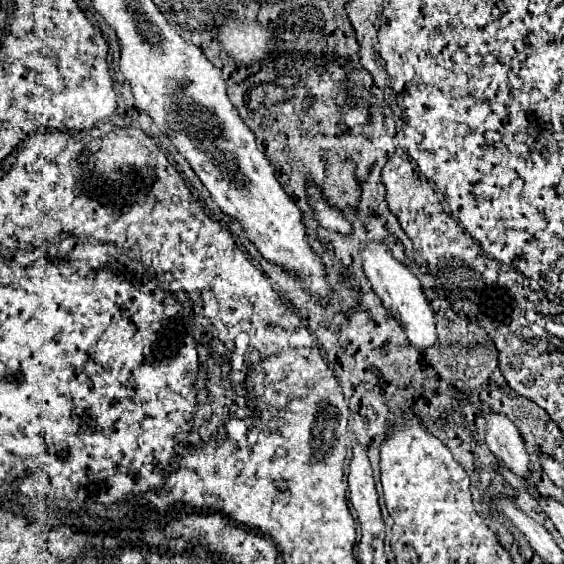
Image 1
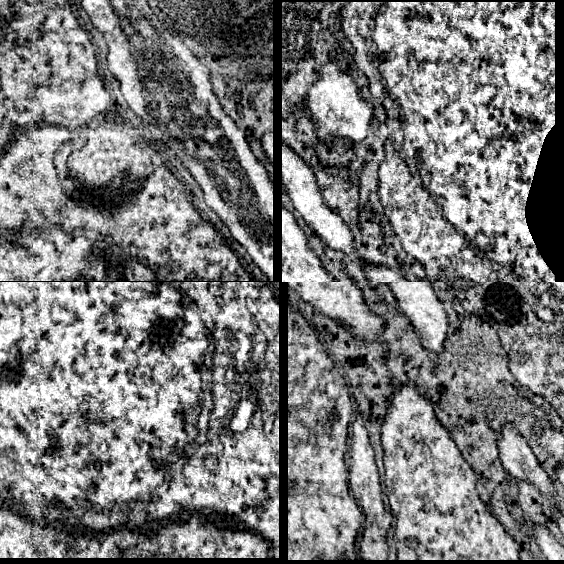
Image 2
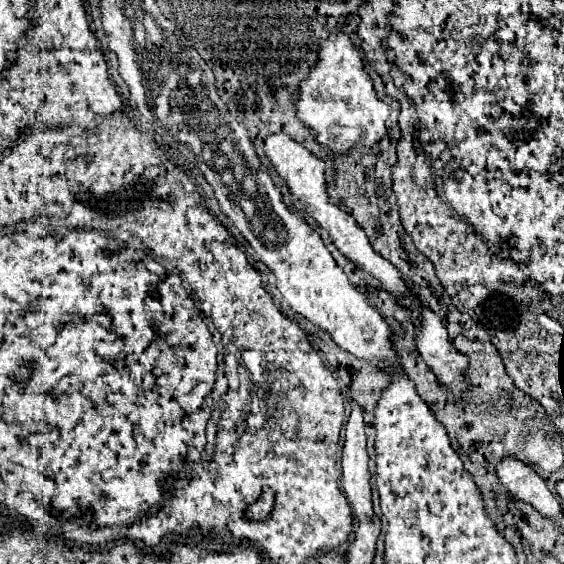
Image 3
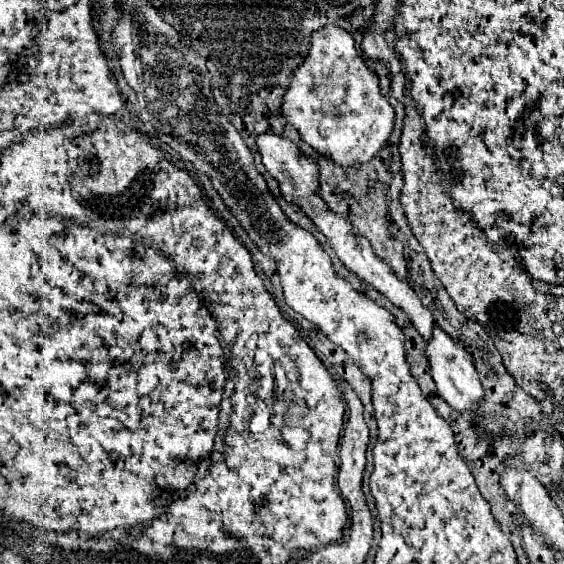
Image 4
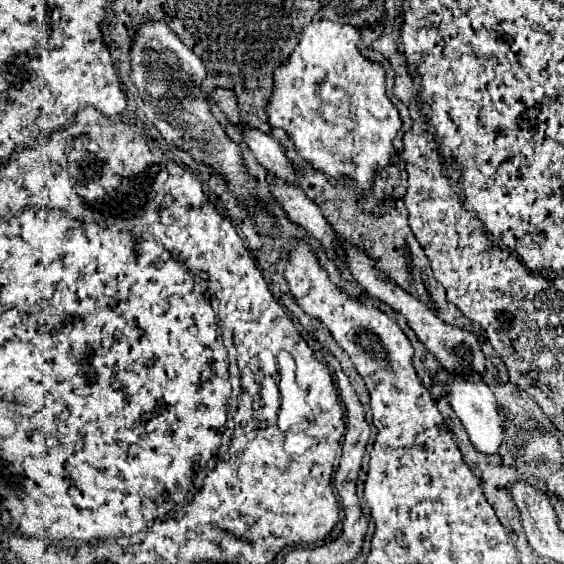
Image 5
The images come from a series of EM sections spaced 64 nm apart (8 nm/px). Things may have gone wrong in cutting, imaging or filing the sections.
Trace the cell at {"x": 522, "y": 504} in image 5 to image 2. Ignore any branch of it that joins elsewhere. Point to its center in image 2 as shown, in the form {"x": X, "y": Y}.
{"x": 518, "y": 458}

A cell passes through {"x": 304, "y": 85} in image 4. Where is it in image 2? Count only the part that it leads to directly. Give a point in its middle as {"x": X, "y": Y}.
{"x": 339, "y": 112}

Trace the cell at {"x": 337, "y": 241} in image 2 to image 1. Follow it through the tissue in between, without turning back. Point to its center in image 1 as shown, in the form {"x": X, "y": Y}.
{"x": 328, "y": 215}

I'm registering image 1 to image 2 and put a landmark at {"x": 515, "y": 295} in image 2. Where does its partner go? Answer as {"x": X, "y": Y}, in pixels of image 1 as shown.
{"x": 510, "y": 300}

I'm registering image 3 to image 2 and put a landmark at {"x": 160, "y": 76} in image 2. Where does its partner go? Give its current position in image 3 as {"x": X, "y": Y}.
{"x": 170, "y": 77}

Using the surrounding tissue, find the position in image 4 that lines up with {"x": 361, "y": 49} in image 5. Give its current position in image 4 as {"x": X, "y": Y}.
{"x": 361, "y": 49}

